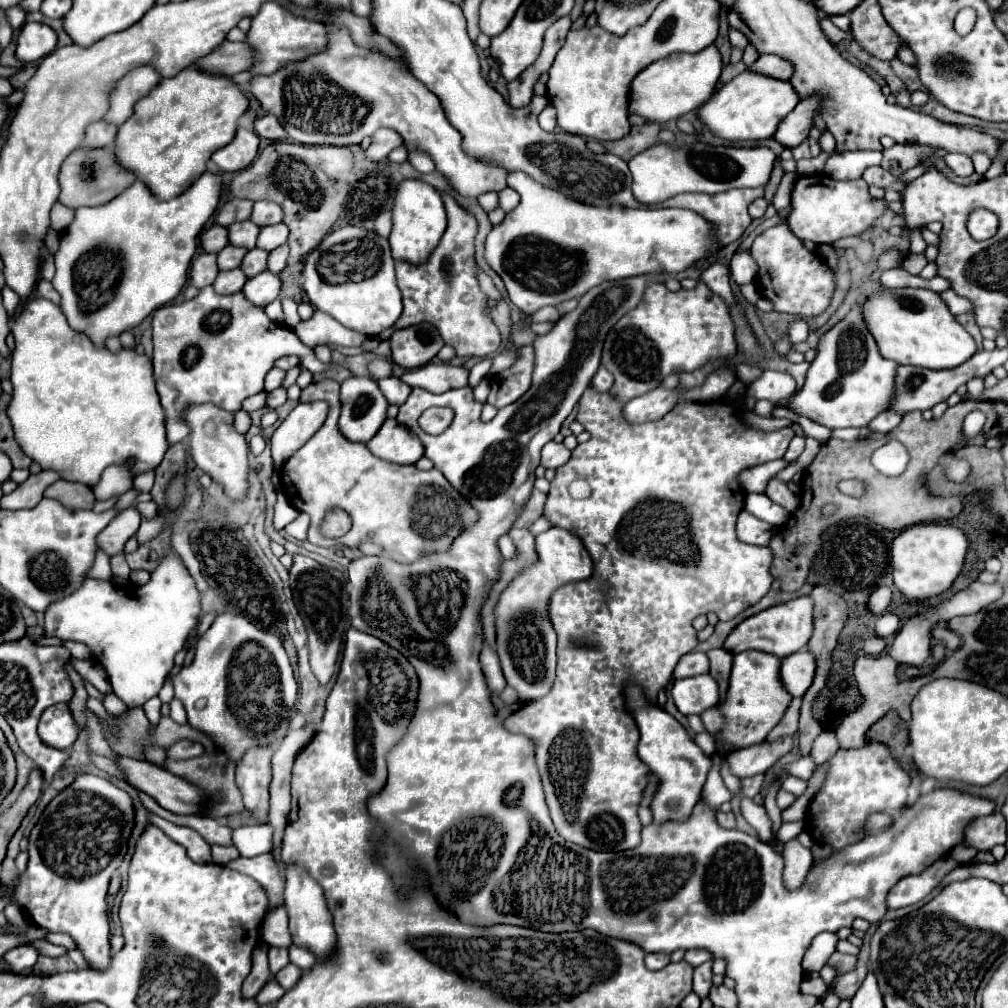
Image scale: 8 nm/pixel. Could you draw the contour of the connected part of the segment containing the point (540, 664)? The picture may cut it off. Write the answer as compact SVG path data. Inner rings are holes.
M554 526L554 528L538 534L536 536L536 552L538 552L538 562L534 566L522 570L522 574L518 574L512 580L512 584L502 592L496 612L494 612L496 614L496 632L498 632L496 650L498 650L498 656L502 662L504 678L518 692L520 700L524 700L524 702L532 702L532 700L548 694L548 690L552 690L552 682L556 678L556 632L548 620L550 594L558 586L562 586L566 582L586 580L594 572L594 562L592 562L588 550L584 548L584 544L580 542L580 538L564 528Z

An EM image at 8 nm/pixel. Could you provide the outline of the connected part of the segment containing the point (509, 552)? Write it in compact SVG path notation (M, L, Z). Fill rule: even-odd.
M510 536L500 538L500 552L502 552L504 558L516 558L518 556L518 550L516 550L514 542L510 540Z

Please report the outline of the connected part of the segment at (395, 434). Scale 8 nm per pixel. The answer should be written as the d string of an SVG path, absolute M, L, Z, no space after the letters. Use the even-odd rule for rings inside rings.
M388 418L366 446L374 456L394 464L416 464L424 456L420 438L394 418Z

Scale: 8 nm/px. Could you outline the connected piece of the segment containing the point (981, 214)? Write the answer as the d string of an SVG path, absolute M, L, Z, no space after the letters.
M974 210L968 218L968 232L972 234L972 238L976 240L986 240L992 238L998 230L998 218L988 212L988 210Z

